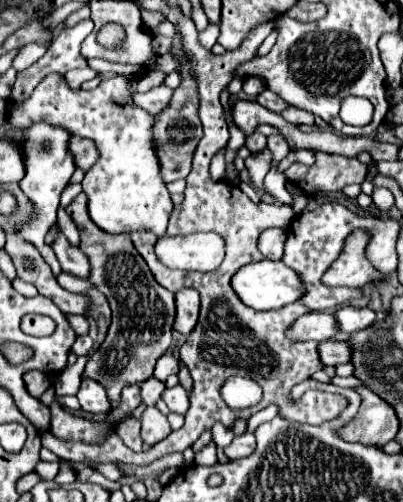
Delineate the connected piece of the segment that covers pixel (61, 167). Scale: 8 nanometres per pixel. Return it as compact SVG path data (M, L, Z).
M36 123L26 131L24 137L24 155L26 155L26 177L20 181L22 191L30 197L30 201L36 207L36 219L30 225L20 227L20 235L26 241L32 241L36 245L36 249L40 251L40 255L46 259L46 263L52 267L52 273L58 277L62 273L60 263L56 261L56 253L52 251L52 247L44 245L44 237L48 233L48 229L56 223L56 211L58 211L58 201L60 201L60 193L62 189L68 185L72 173L74 173L74 161L72 161L72 153L68 151L68 139L70 135L64 129L52 127L52 125L44 125L44 123Z

